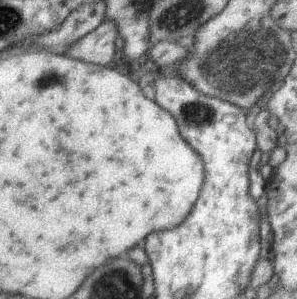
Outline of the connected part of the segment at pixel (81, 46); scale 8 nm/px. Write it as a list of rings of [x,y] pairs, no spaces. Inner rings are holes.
[[[104,21],[97,29],[72,43],[63,54],[87,64],[109,66],[116,54],[117,36],[117,26],[113,22]]]

